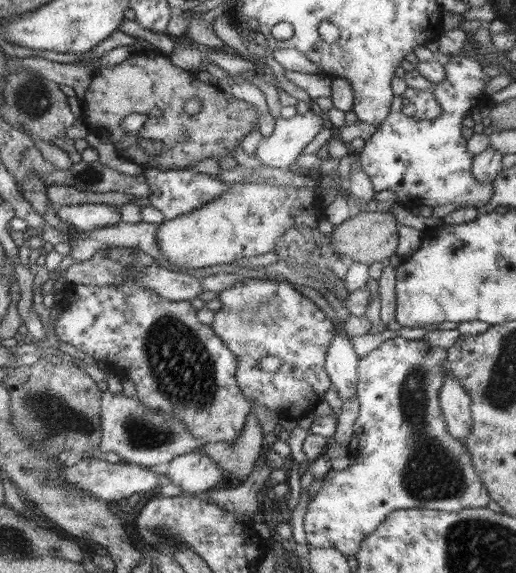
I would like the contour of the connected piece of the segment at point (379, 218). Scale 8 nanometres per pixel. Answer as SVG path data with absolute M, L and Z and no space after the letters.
M356 212L349 220L345 219L330 232L332 250L345 256L348 262L361 262L367 266L375 262L385 263L395 255L398 247L397 227L399 222L392 212Z

